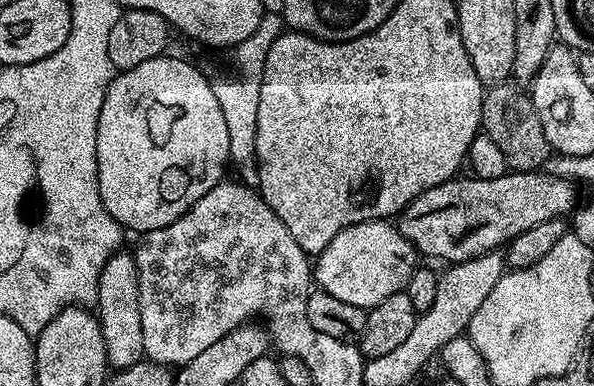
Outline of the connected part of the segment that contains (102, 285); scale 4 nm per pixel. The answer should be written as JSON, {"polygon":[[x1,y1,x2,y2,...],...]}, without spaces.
{"polygon":[[118,250,107,258,99,274,99,290,95,315,101,321,103,346,107,346,110,369,116,370,135,366,146,359,143,346,143,318,139,306,139,274,137,258,132,251]]}

